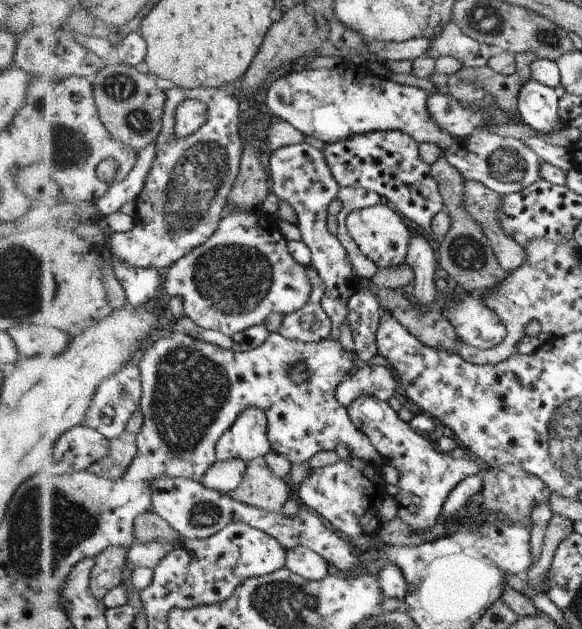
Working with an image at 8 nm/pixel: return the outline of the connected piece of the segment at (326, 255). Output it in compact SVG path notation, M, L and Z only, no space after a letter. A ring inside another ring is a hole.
M304 143L282 147L276 152L271 152L271 179L274 193L290 205L296 211L298 219L297 227L301 231L302 241L311 251L311 267L314 267L318 275L324 281L324 295L320 301L320 307L330 317L333 323L331 338L342 337L342 329L346 329L348 315L347 303L350 297L358 291L359 279L353 271L349 261L349 255L341 241L326 231L326 213L332 199L336 199L339 182L333 175L333 171L326 161L323 151Z

